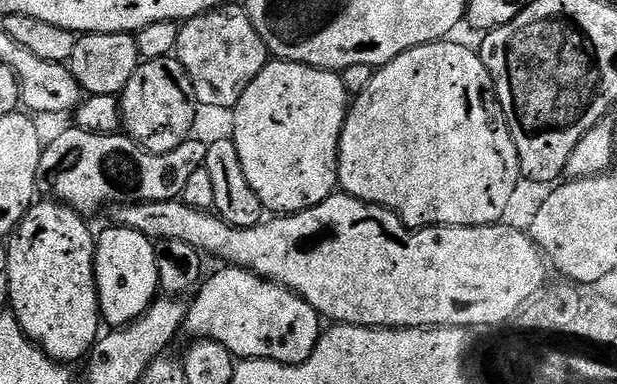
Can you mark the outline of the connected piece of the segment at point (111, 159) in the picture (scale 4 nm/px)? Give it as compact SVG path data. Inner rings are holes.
M69 126L66 132L42 147L37 179L42 185L49 184L52 199L79 213L90 214L101 207L104 209L110 202L142 204L176 200L191 174L205 167L206 158L204 139L190 138L167 154L155 154L136 144L127 134L91 134Z

